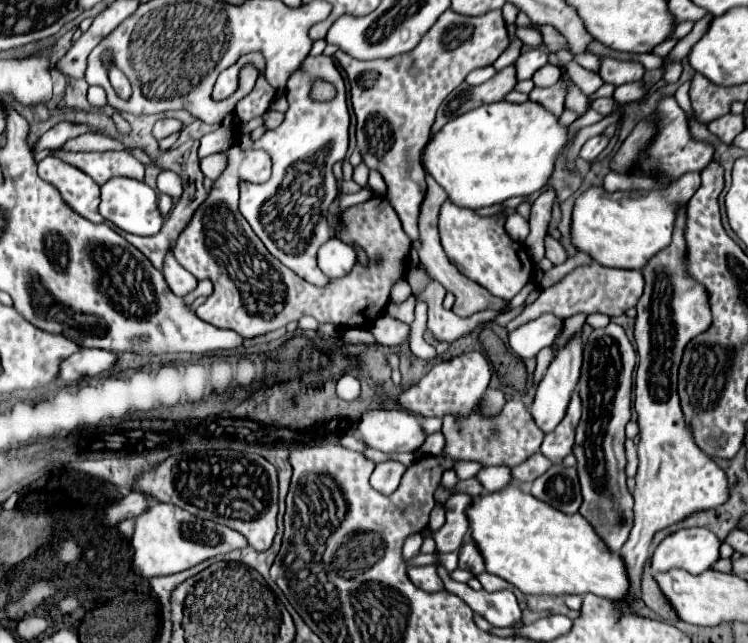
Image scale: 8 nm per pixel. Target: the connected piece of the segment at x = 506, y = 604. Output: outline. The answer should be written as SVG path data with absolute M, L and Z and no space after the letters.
M438 566L437 573L445 583L447 591L459 595L475 613L483 615L495 627L513 627L521 623L521 609L517 605L513 591L499 593L487 593L485 589L473 591L469 585L453 581L445 567Z

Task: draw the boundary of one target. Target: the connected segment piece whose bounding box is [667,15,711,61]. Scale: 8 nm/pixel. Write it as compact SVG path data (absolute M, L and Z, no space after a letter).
M707 15L703 21L697 21L692 31L687 36L680 39L673 50L668 54L668 61L681 61L686 58L689 55L689 51L691 51L691 47L699 41L701 33L705 33L709 21L711 21L711 15Z

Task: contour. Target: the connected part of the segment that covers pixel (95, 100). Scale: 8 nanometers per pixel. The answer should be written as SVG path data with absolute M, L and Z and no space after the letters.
M91 85L89 87L89 103L93 105L93 107L103 107L105 103L107 103L107 99L105 99L105 91L101 89L101 87L97 87L97 85Z

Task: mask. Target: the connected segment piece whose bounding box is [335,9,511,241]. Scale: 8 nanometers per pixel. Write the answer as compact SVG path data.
M447 9L429 29L427 37L423 37L423 43L411 53L375 61L353 59L341 49L335 53L335 59L351 83L351 105L357 115L357 149L361 151L363 163L383 175L387 183L385 197L399 213L403 229L413 241L419 237L417 217L425 189L419 155L429 141L435 113L445 97L459 87L473 69L493 65L509 43L511 39L501 9L479 17L467 17Z

